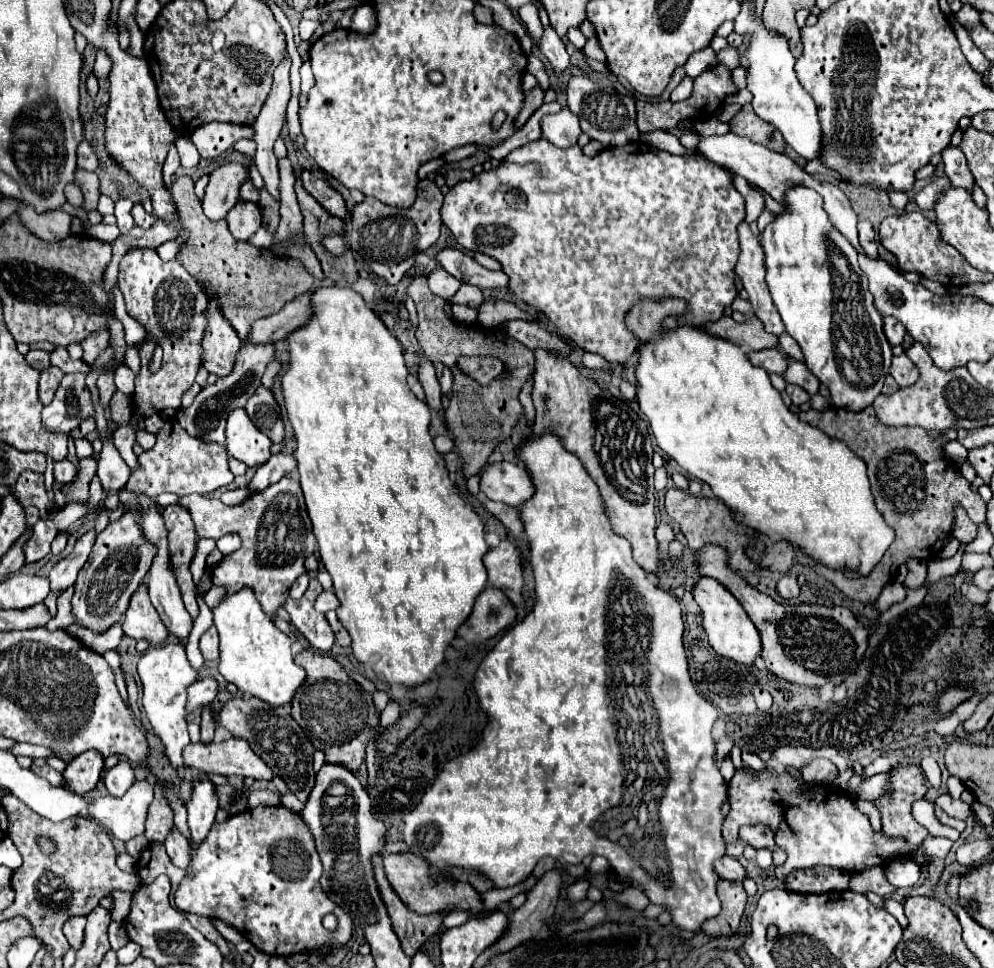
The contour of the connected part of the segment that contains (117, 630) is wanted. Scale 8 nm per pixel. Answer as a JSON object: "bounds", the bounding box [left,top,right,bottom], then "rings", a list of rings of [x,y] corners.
{"bounds":[64,624,124,654],"rings":[[[114,624],[106,633],[102,635],[95,635],[85,628],[78,628],[76,625],[71,625],[64,629],[69,635],[77,637],[83,643],[96,651],[99,654],[103,652],[114,650],[120,643],[124,632],[121,624]]]}

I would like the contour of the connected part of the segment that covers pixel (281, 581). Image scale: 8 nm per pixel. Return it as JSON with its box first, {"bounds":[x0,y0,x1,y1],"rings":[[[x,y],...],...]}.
{"bounds":[179,477,317,617],"rings":[[[283,477],[273,487],[267,487],[257,495],[249,495],[245,503],[231,507],[233,513],[229,517],[227,517],[227,505],[223,505],[221,499],[217,497],[189,495],[183,497],[179,505],[187,507],[191,511],[191,519],[199,527],[203,527],[203,531],[201,529],[197,531],[200,538],[217,540],[225,533],[241,535],[243,547],[223,557],[223,561],[213,569],[213,585],[225,587],[225,595],[233,595],[243,587],[253,589],[263,611],[269,617],[273,617],[285,605],[289,589],[295,583],[295,579],[301,573],[305,573],[303,567],[305,557],[311,555],[317,547],[299,481]]]}

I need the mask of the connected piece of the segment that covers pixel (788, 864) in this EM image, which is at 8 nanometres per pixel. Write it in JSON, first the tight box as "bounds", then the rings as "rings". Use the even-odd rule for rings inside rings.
{"bounds":[723,747,953,881],"rings":[[[779,747],[773,751],[771,761],[767,763],[769,771],[737,771],[729,781],[727,793],[731,801],[731,811],[723,823],[723,839],[733,843],[739,837],[741,825],[757,825],[763,823],[771,827],[775,833],[775,843],[787,851],[787,861],[779,867],[777,877],[785,881],[785,877],[793,869],[807,869],[815,865],[829,865],[839,867],[843,871],[865,871],[871,867],[887,867],[887,863],[899,855],[911,857],[917,853],[919,847],[925,851],[925,859],[945,859],[953,847],[953,841],[947,837],[933,837],[927,835],[921,845],[909,845],[903,837],[887,837],[883,831],[873,831],[869,819],[855,809],[855,801],[841,791],[839,787],[829,789],[813,789],[801,791],[799,783],[789,775],[787,765],[801,767],[803,763],[811,761],[813,757],[828,757],[829,760],[845,760],[835,747]],[[787,799],[795,799],[799,805],[787,805]]]}

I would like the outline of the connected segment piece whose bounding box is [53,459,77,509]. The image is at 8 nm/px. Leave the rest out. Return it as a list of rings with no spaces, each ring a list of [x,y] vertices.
[[[55,461],[53,463],[53,495],[55,495],[55,503],[57,503],[57,507],[59,509],[63,509],[63,493],[59,491],[59,485],[67,485],[67,483],[71,483],[71,479],[75,477],[75,473],[77,473],[77,469],[75,469],[75,465],[71,463],[71,461]]]

